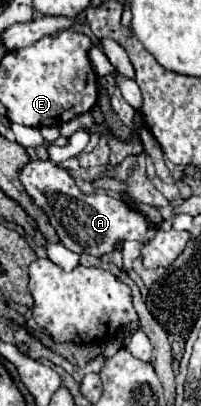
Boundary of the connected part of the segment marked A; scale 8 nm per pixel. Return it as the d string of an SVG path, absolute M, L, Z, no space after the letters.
M30 160L28 166L24 166L20 172L20 180L36 206L48 214L50 224L60 236L60 242L76 254L86 252L92 256L104 256L114 250L114 244L118 240L140 240L148 230L146 220L140 216L140 212L110 194L82 194L74 178L54 162Z

